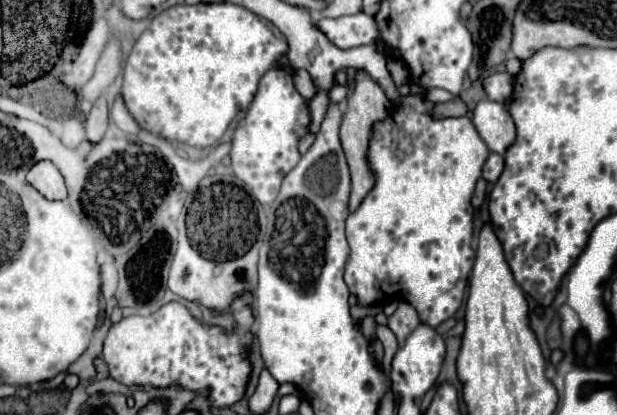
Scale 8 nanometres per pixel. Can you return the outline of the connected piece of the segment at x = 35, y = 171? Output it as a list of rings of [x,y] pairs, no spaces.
[[[39,161],[35,163],[29,173],[27,181],[45,197],[45,199],[65,199],[67,197],[67,187],[57,171],[57,167],[49,161]]]

